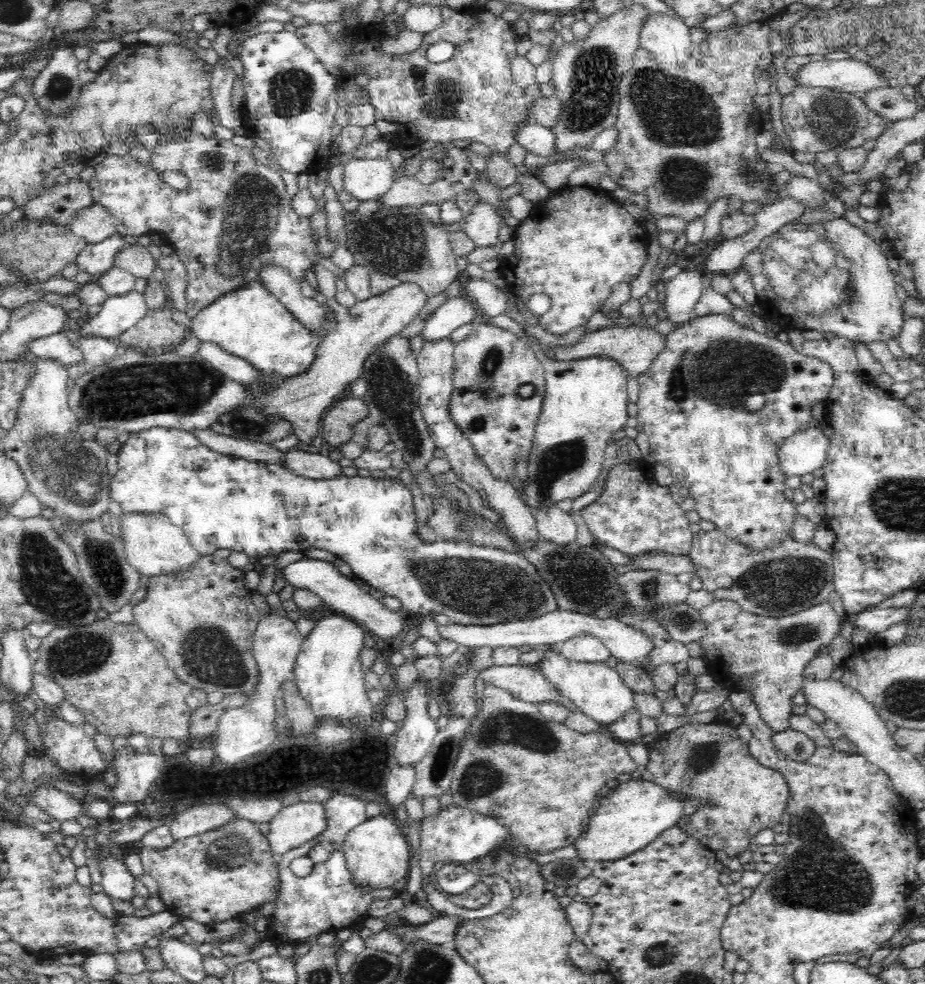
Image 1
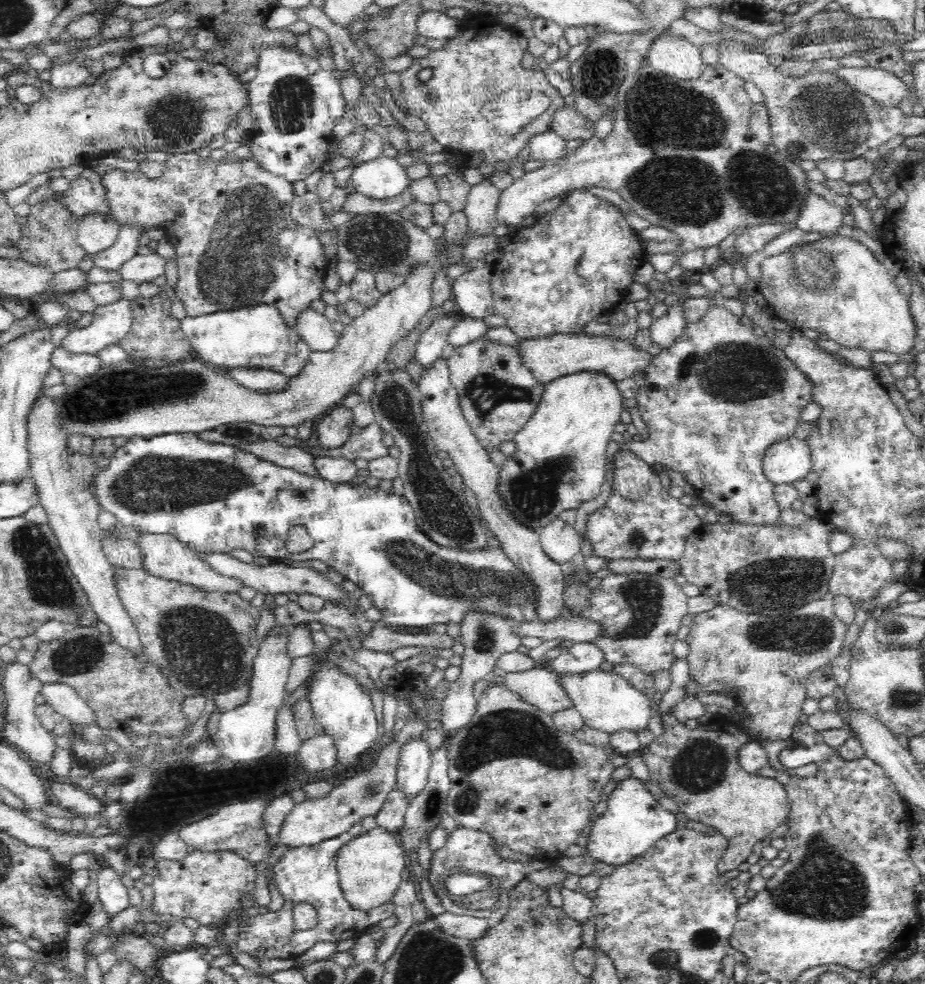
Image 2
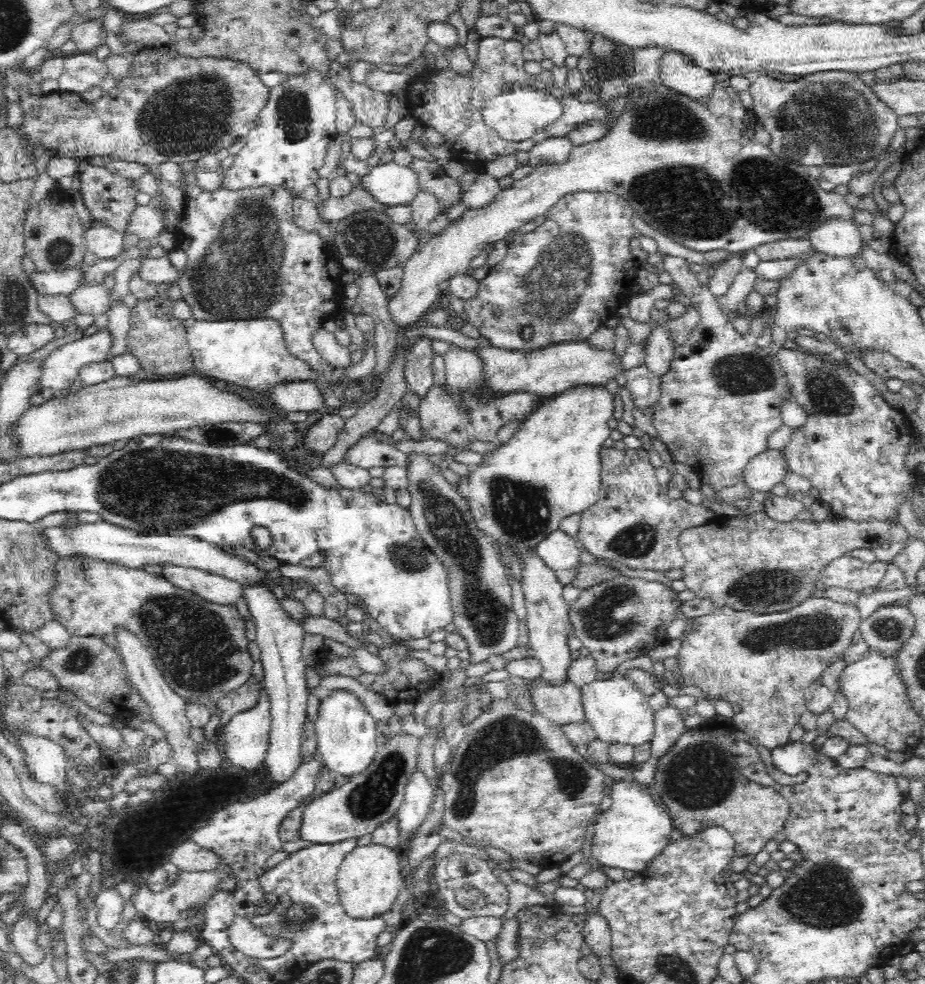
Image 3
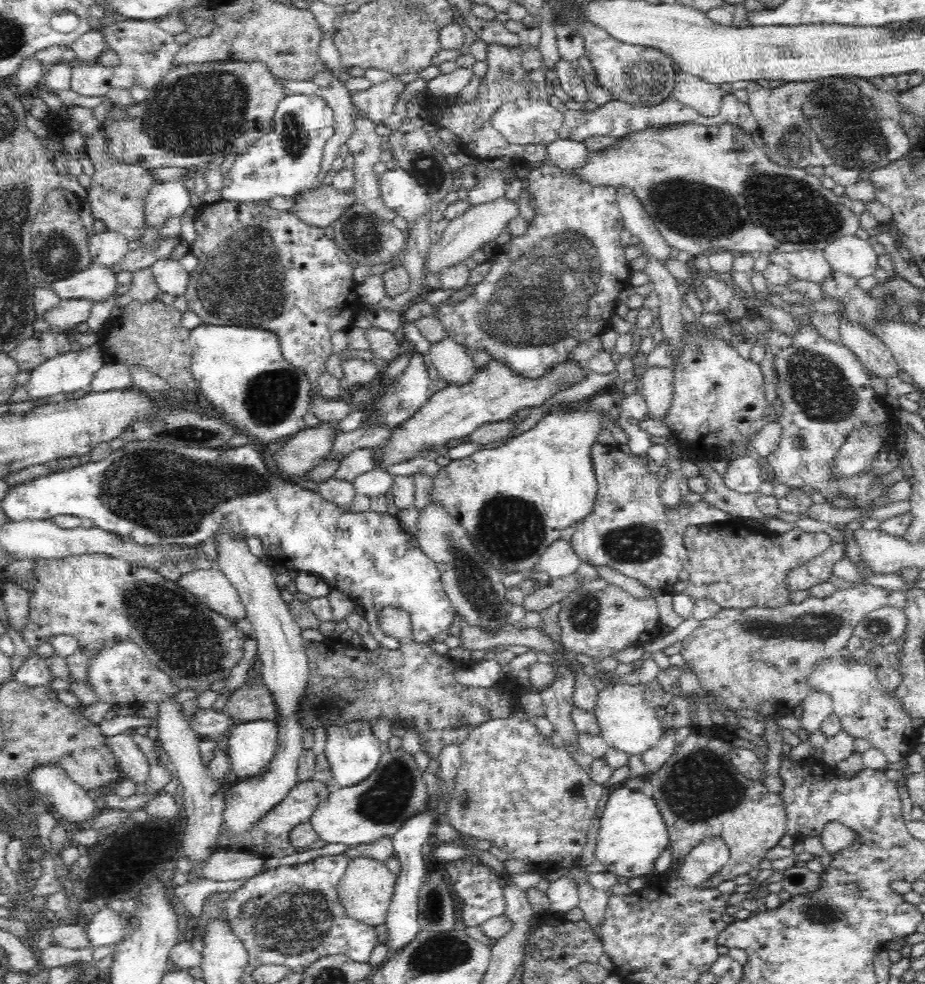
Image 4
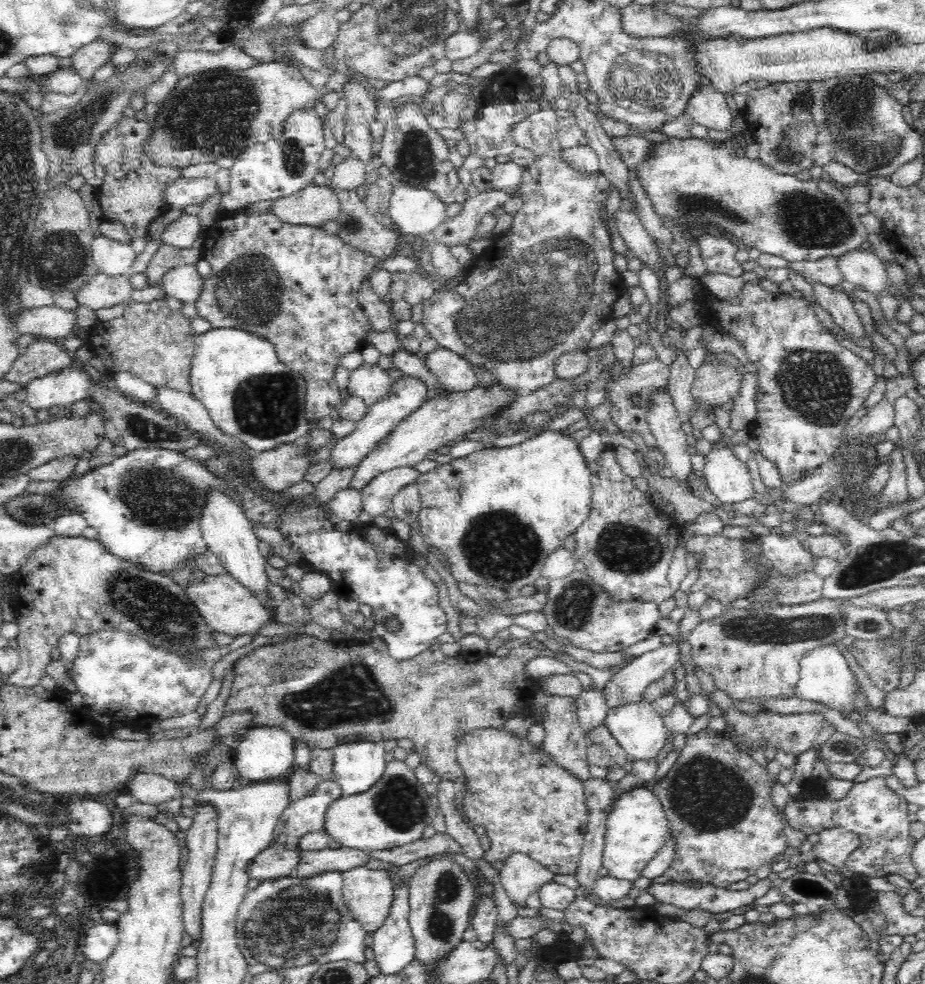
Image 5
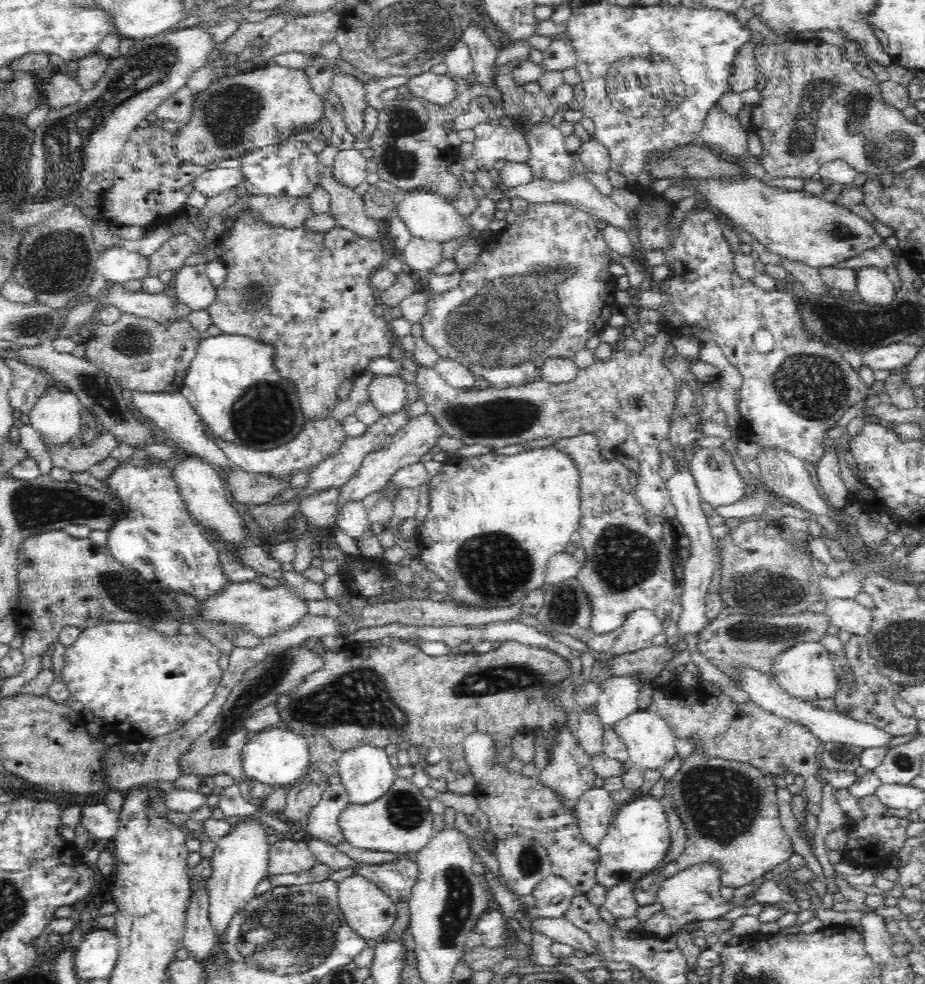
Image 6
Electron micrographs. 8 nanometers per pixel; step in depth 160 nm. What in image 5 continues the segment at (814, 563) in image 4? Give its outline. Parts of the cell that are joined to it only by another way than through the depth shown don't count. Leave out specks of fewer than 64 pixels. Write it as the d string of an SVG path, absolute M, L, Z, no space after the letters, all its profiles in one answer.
M775 531L768 536L758 537L766 558L780 573L793 575L796 571L814 568L815 557L804 549L794 534Z

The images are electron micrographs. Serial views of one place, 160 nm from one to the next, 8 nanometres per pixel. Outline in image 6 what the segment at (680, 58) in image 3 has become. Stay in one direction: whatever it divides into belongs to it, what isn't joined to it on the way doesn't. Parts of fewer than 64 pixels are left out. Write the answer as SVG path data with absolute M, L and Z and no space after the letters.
M718 106L708 114L707 124L699 137L700 142L716 148L722 156L736 160L751 159L748 151L748 135L736 116L726 116Z

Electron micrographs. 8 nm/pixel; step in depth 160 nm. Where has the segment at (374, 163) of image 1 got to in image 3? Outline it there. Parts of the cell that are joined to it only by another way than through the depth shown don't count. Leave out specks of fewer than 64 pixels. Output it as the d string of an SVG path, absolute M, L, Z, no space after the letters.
M394 161L374 166L370 172L361 178L361 185L383 205L388 206L410 206L415 196L421 191L418 175L410 166L398 165Z

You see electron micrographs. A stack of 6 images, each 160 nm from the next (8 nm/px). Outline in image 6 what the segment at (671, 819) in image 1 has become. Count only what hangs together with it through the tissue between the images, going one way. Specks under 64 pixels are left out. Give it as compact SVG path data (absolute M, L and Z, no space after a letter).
M636 794L631 804L620 808L597 850L601 857L597 880L605 889L630 885L647 879L649 873L662 867L672 847L671 829L663 800Z

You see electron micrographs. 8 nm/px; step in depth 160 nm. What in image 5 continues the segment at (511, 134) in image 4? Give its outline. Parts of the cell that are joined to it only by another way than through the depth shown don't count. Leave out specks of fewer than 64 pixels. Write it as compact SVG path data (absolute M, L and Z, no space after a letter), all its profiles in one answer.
M538 108L534 114L529 116L528 120L518 124L513 129L513 137L516 143L518 143L518 146L527 148L533 154L531 164L524 167L522 182L519 184L520 191L522 191L521 199L523 200L523 205L513 215L514 220L510 229L501 235L494 235L491 246L485 251L479 252L472 266L470 266L466 280L462 284L454 286L451 290L438 288L428 300L423 302L422 325L428 330L433 340L436 340L439 348L460 356L474 368L484 366L494 376L498 387L502 387L504 391L514 391L516 394L534 392L540 386L546 386L546 384L551 384L556 380L554 364L556 364L556 360L561 355L588 350L588 343L591 342L596 330L600 330L606 322L613 318L612 305L618 300L625 289L623 277L613 263L616 253L612 249L610 235L600 213L602 204L610 196L611 182L601 172L596 172L589 176L586 172L577 171L576 168L572 168L572 165L568 164L568 161L562 155L564 154L565 148L558 143L557 122L558 116L556 115L556 110Z

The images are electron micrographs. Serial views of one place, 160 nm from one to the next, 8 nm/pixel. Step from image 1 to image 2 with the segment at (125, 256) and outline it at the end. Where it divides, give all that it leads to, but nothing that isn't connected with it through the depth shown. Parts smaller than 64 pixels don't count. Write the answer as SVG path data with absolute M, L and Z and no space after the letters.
M150 253L146 255L136 254L122 268L123 280L129 280L140 284L141 282L154 282L158 276L164 274L166 268L166 259L158 255L158 253Z

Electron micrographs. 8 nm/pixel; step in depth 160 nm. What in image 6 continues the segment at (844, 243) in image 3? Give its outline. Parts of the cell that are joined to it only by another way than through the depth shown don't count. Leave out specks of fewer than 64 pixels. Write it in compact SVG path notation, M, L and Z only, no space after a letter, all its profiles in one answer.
M868 266L856 269L856 273L858 273L856 291L866 304L888 306L897 296L897 290L884 270Z

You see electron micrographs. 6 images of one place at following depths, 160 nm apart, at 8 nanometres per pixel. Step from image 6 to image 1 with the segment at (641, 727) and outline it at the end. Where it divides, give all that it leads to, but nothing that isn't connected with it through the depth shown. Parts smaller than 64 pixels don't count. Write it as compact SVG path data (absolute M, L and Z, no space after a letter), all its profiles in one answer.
M551 646L540 653L541 660L537 665L548 681L554 683L556 690L566 698L575 711L591 718L598 724L614 724L636 710L635 692L622 680L620 673L614 667L608 667L605 663L570 662L560 656L558 648Z

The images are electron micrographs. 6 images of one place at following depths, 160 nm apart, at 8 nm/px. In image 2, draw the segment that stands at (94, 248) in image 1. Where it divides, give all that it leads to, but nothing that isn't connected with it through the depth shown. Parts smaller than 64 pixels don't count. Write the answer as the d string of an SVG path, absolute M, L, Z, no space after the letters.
M122 223L119 226L116 244L94 257L94 266L111 271L120 271L120 268L131 258L136 256L138 238L144 234L146 228L138 223Z

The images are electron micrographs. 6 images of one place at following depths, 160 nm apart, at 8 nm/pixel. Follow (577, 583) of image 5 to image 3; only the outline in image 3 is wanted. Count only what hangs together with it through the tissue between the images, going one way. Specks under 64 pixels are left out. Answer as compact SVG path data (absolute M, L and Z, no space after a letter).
M620 574L581 590L578 600L569 605L572 636L578 638L584 648L588 648L591 657L596 661L598 670L611 674L622 662L638 656L648 656L656 646L666 642L668 640L666 629L676 619L676 611L681 608L681 605L680 600L674 602L670 595L670 588L666 584Z

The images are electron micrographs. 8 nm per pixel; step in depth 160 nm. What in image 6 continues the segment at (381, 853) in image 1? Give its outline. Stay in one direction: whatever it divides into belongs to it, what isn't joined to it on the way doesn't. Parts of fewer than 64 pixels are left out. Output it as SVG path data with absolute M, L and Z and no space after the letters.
M348 876L338 883L337 899L350 929L369 944L378 942L396 920L396 905L374 883L358 876Z

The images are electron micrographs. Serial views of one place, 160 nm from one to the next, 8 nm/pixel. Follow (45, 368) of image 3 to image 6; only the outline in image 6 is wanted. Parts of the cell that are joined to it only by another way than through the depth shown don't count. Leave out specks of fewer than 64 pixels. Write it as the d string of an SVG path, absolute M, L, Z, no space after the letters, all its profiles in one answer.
M56 384L30 410L29 422L39 433L47 451L54 446L71 444L80 433L80 410L82 404L72 393Z

